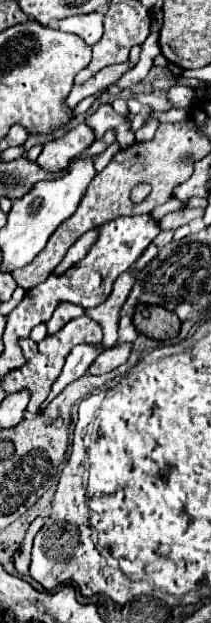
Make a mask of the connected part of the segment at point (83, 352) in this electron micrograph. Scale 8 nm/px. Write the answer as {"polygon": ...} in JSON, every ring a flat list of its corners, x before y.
{"polygon":[[78,345,78,347,74,347,72,353,66,359,66,365,64,365,60,377,54,381,54,385,50,389,50,395,46,397,44,405,40,405,38,413,42,413,42,409,52,401,52,397,56,397,60,391,64,391,72,381,80,379,88,371,92,361,100,355,100,351,102,351,102,345,98,345,98,347,96,345]]}

